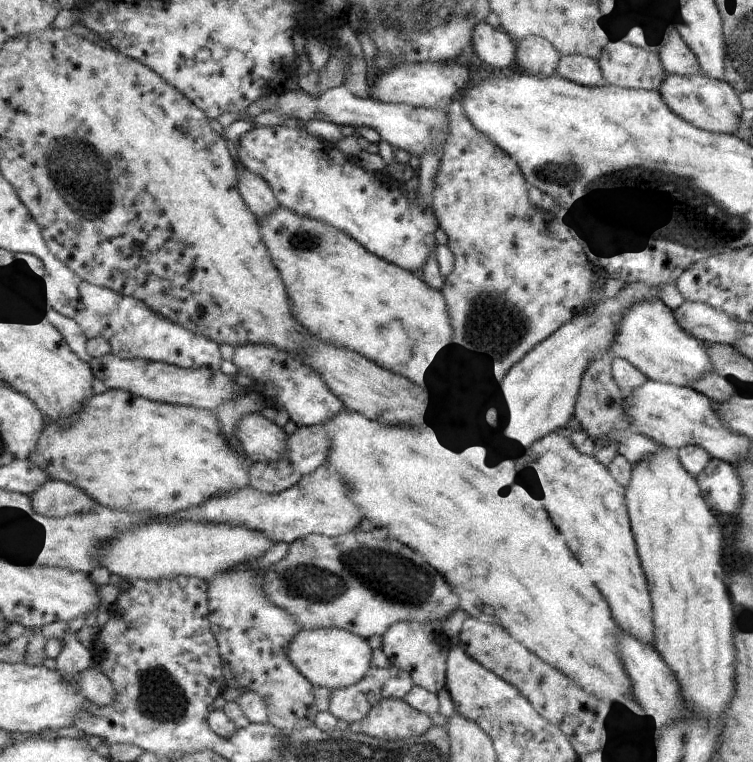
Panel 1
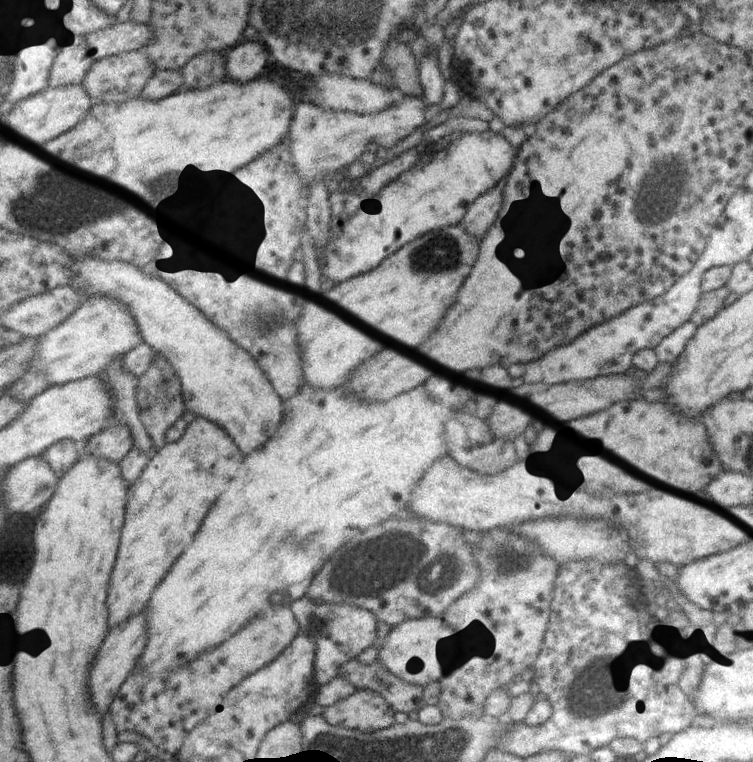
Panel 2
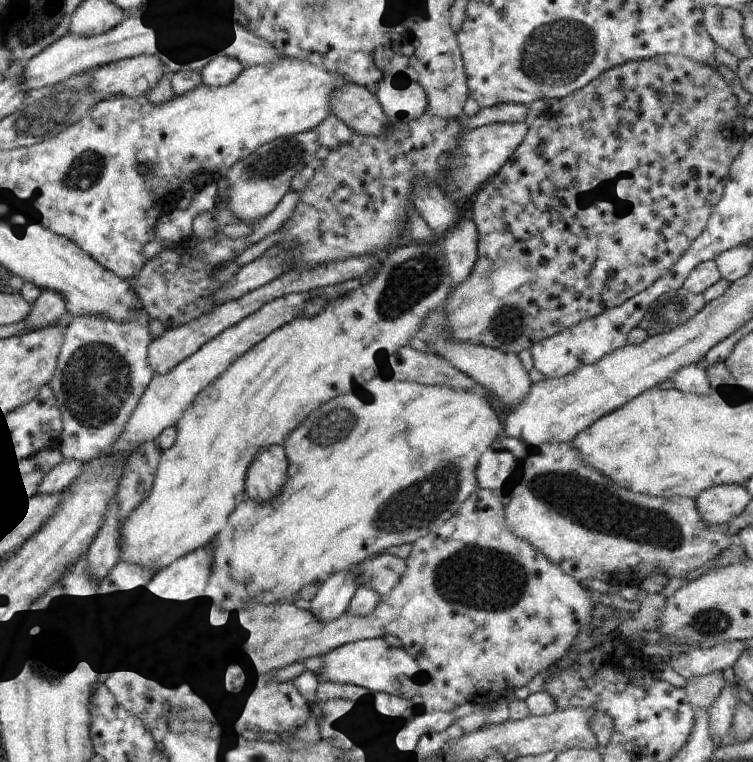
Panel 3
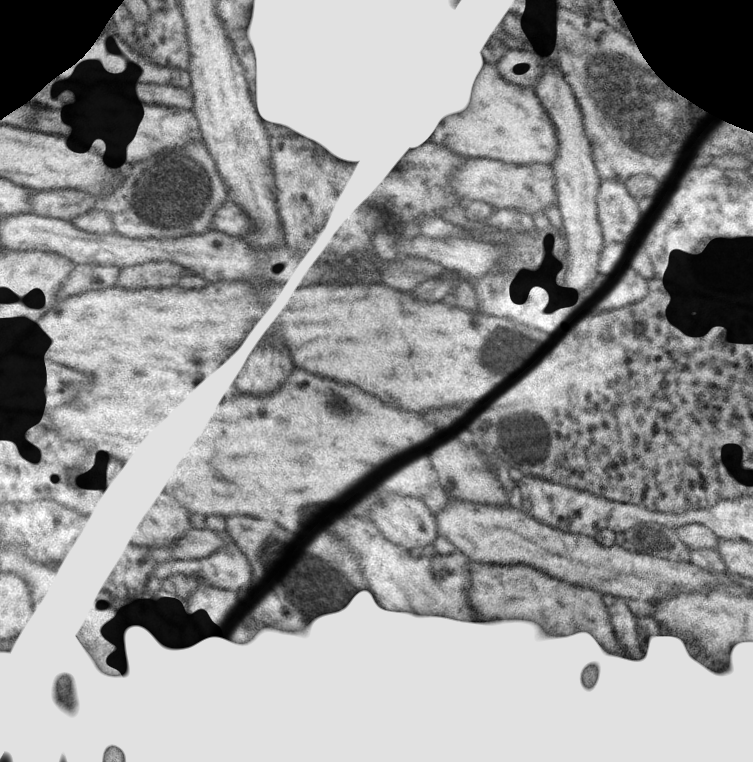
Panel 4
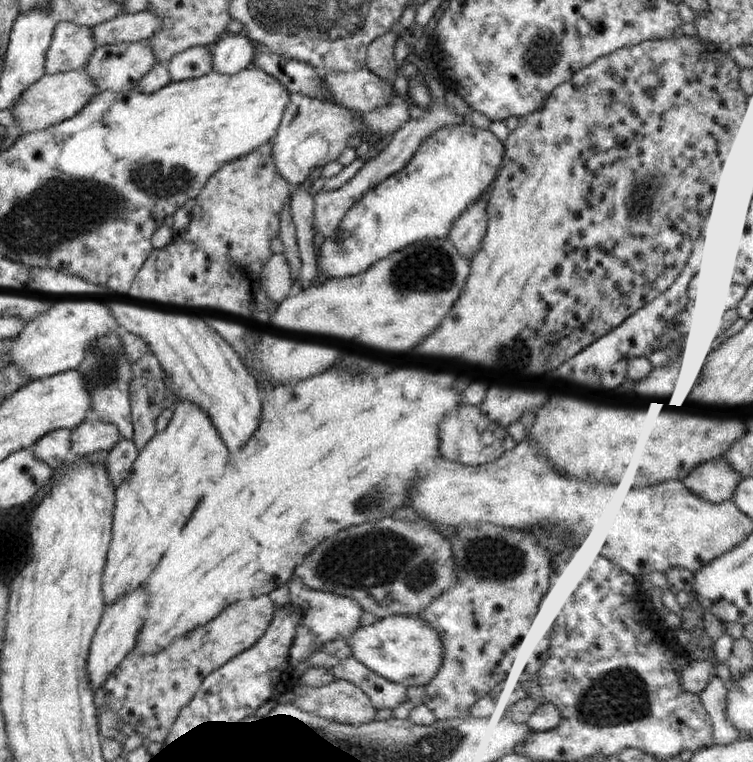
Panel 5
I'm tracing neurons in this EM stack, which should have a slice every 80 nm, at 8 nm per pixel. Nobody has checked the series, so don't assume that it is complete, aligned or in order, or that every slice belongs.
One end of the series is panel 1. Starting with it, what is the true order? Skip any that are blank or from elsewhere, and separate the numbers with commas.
1, 2, 5, 4, 3

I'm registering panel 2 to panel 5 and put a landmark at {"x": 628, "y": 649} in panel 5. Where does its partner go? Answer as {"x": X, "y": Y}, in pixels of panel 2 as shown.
{"x": 615, "y": 639}

